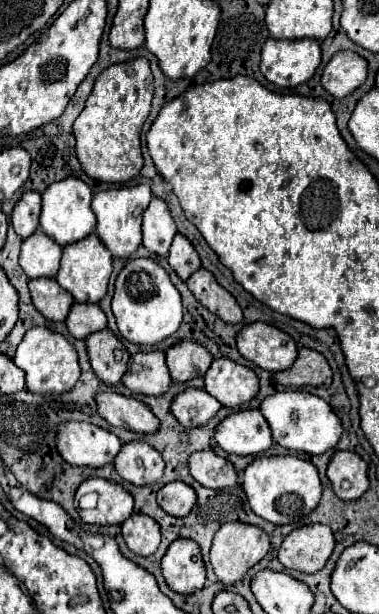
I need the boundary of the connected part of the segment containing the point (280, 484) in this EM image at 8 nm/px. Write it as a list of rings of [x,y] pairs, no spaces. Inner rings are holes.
[[[261,457],[255,459],[245,471],[243,471],[243,489],[247,493],[247,499],[253,507],[253,511],[275,523],[275,525],[287,525],[291,521],[299,521],[305,515],[309,515],[321,501],[323,485],[317,473],[317,467],[309,461],[303,461],[299,457]]]

